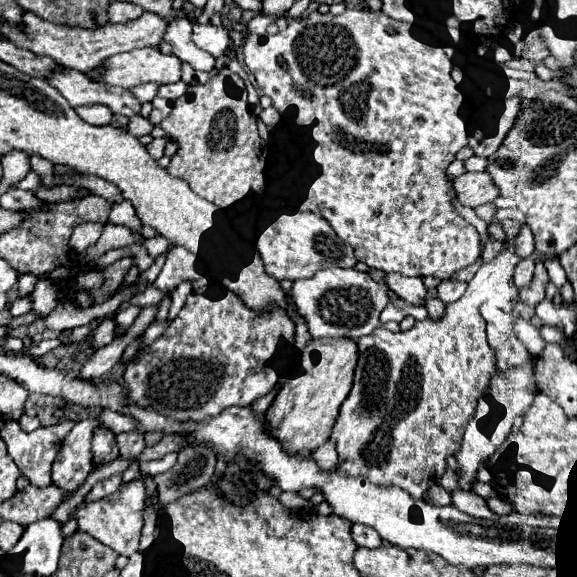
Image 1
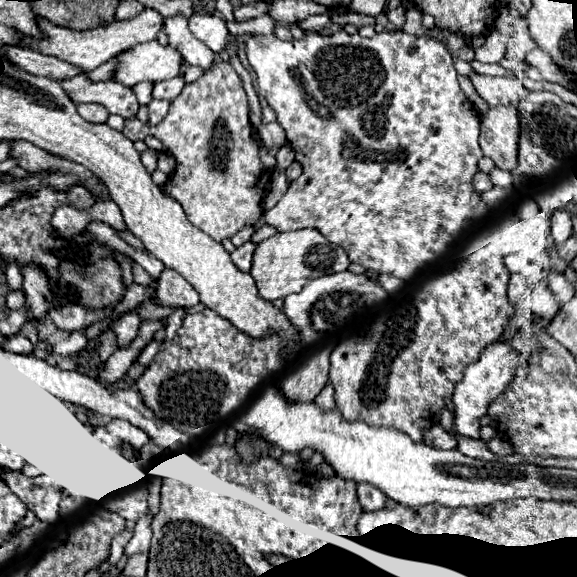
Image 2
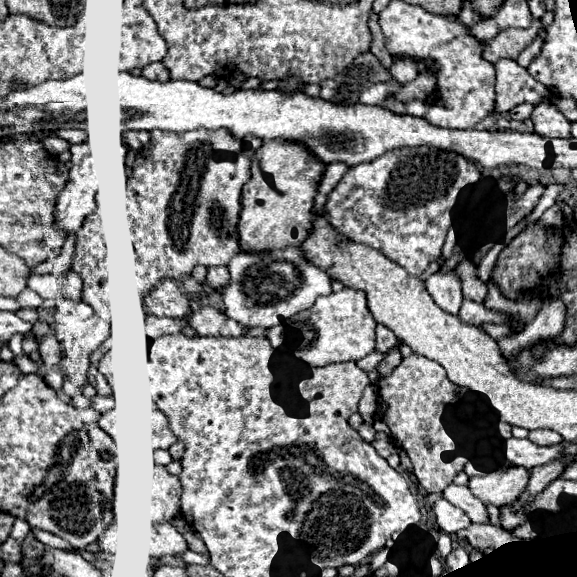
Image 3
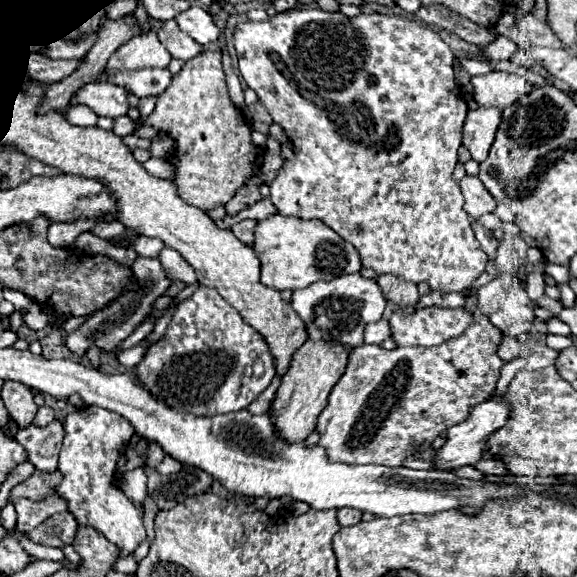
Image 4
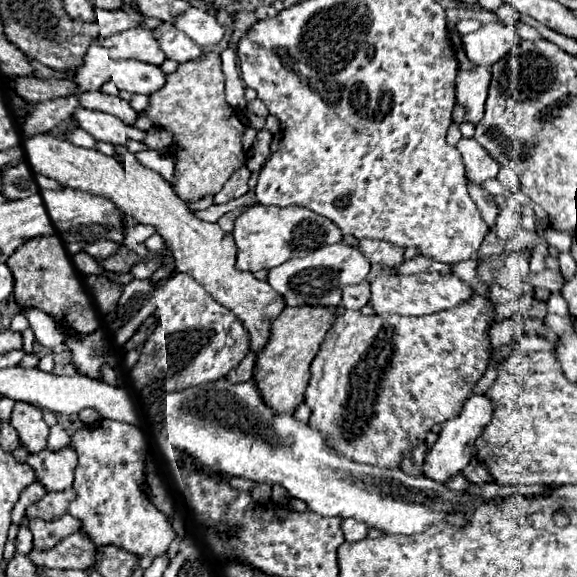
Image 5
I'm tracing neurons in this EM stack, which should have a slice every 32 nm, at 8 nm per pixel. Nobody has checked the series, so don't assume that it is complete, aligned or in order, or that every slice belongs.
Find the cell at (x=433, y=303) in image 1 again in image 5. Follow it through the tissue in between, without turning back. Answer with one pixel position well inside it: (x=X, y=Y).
(x=393, y=294)

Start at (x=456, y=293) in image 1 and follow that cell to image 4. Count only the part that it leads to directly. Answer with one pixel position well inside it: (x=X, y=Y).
(x=459, y=300)

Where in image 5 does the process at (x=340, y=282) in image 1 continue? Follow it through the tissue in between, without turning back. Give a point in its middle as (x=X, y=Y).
(x=314, y=280)

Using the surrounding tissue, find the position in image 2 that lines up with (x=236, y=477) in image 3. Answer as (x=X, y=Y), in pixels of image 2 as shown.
(x=424, y=143)

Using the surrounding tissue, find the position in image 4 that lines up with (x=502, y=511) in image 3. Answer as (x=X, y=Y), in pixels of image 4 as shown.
(x=136, y=28)

